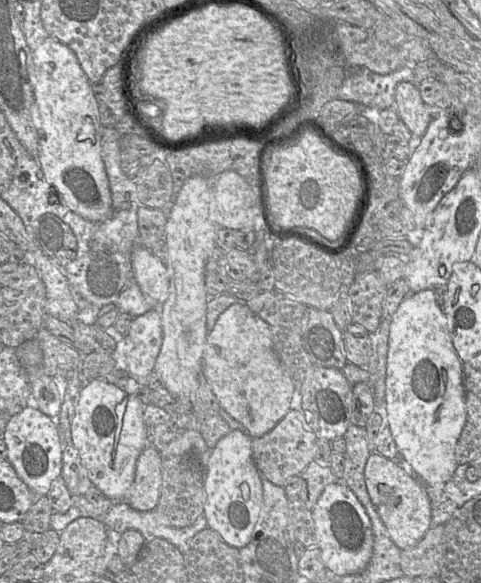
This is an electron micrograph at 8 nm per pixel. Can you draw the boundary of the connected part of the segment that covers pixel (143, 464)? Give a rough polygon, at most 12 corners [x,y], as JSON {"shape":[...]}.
{"shape":[[148,444],[138,457],[124,500],[152,511],[159,501],[160,451]]}

